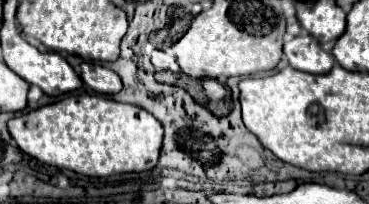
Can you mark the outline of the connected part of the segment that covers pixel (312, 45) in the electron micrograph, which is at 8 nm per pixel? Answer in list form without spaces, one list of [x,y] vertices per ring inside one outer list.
[[[298,35],[292,41],[284,43],[284,55],[290,65],[298,71],[306,71],[312,75],[324,75],[332,69],[334,57],[318,47],[312,35]]]

